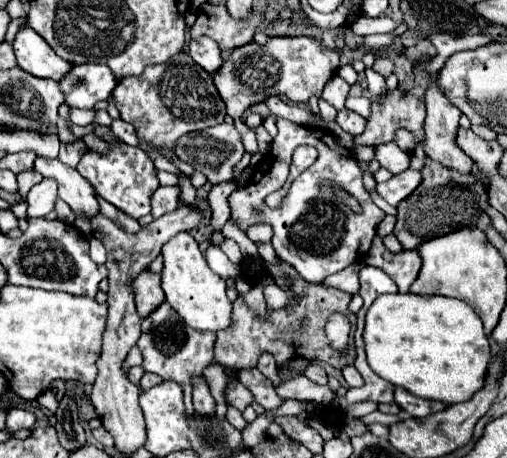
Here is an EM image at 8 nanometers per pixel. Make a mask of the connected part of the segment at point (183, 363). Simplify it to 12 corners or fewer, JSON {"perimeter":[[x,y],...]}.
{"perimeter":[[163,301],[141,321],[145,371],[181,385],[215,361],[211,331],[197,333]]}

